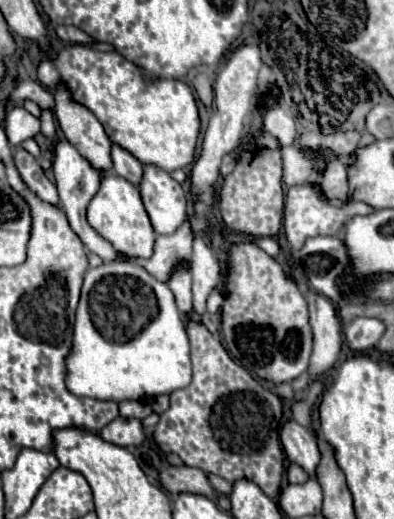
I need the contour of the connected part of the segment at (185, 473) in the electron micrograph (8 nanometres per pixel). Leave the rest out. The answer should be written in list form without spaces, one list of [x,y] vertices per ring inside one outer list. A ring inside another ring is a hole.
[[[168,467],[160,473],[160,485],[170,491],[172,495],[180,495],[180,493],[196,493],[196,495],[204,495],[208,499],[214,499],[216,493],[212,489],[212,485],[208,483],[208,477],[204,477],[202,469],[196,467]]]

